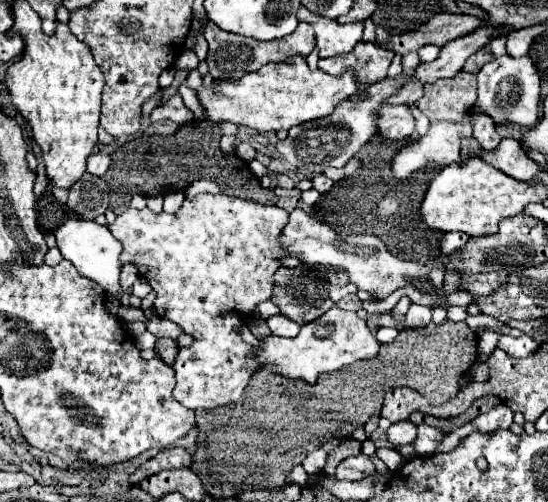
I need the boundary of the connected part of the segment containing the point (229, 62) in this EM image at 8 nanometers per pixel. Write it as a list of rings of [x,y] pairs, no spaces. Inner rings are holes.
[[[207,19],[205,29],[203,29],[205,39],[209,41],[209,53],[207,53],[207,65],[209,65],[209,73],[213,79],[239,79],[249,71],[257,71],[259,67],[267,65],[267,63],[279,63],[289,59],[291,55],[309,55],[315,47],[315,35],[311,31],[309,23],[299,23],[297,29],[283,37],[283,39],[273,39],[273,41],[257,41],[245,35],[235,35],[235,33],[227,33],[221,27],[215,27],[215,23],[211,23]]]

